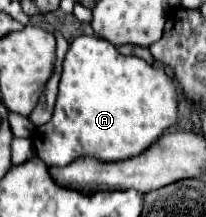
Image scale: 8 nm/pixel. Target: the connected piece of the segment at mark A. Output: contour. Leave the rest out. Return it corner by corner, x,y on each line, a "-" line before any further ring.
81,35
69,45
63,59
53,117
35,129
39,141
33,145
47,167
61,167
83,155
121,161
145,151
175,121
177,93
163,69
155,69
139,57
121,55
113,43
101,37

